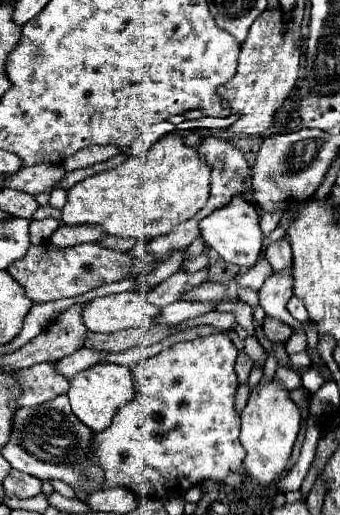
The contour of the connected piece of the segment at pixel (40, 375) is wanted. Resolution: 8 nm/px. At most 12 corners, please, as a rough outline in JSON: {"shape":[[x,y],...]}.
{"shape":[[56,363],[22,369],[18,407],[34,407],[68,393],[70,379]]}

